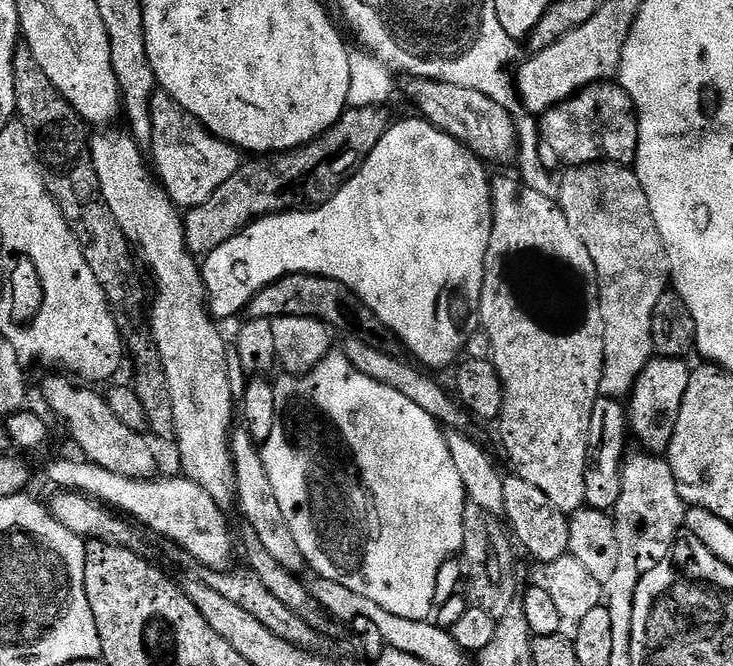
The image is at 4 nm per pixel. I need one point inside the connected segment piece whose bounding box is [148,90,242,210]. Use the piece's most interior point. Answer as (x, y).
(191, 163)

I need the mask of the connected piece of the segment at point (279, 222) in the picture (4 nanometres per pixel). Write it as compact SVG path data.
M423 118L415 119L400 120L397 124L395 121L389 126L382 138L382 142L378 142L378 146L374 146L372 153L364 159L364 163L355 172L349 175L347 182L338 190L338 194L334 194L334 198L330 198L330 202L309 207L307 210L276 212L272 216L259 217L254 223L247 224L241 232L234 234L234 238L230 238L230 242L222 242L222 246L218 246L218 250L214 250L203 257L204 294L208 298L208 311L212 313L213 317L217 321L223 322L223 320L230 319L231 316L238 315L239 312L241 315L247 309L248 303L259 292L266 290L266 286L270 286L290 274L325 276L342 282L355 294L356 299L361 300L366 306L370 306L370 310L374 310L374 314L378 314L378 318L382 318L382 322L388 328L389 333L403 347L405 344L417 356L415 359L425 369L433 370L432 368L448 367L451 369L465 355L463 352L464 347L468 344L468 339L475 332L479 333L481 331L480 299L482 298L486 254L488 253L488 243L492 233L490 172L487 172L489 169L486 167L485 161L481 160L479 156L475 156L470 149L459 144L454 138L450 138L442 130L435 128L427 120Z

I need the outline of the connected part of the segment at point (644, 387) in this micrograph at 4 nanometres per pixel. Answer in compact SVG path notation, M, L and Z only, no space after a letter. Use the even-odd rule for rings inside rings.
M654 358L651 360L649 364L644 367L642 370L642 374L637 378L636 384L632 387L630 393L630 399L627 401L628 404L628 420L632 423L632 432L637 436L638 439L641 440L642 443L645 444L643 446L649 453L652 454L664 454L667 453L668 447L670 446L670 442L674 438L674 430L678 426L678 410L682 410L682 398L686 398L686 386L690 386L690 378L692 377L692 373L690 371L689 365L684 365L685 361L680 358Z

